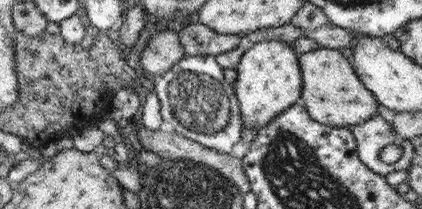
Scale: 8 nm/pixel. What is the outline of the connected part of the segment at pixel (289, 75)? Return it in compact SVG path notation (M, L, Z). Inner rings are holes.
M260 40L242 52L235 67L235 93L243 127L256 127L259 131L264 124L300 100L301 75L298 58L288 42Z

